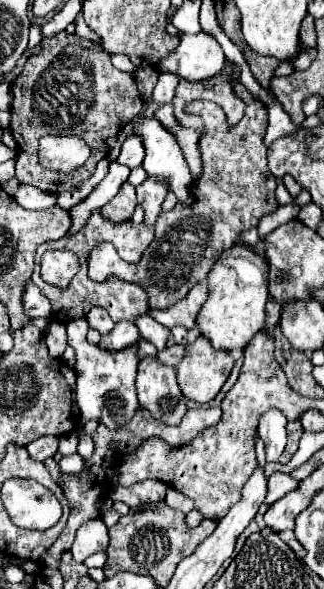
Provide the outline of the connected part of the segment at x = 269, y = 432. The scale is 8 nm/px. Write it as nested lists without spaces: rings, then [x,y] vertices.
[[[267,410],[259,422],[259,438],[265,442],[267,462],[279,462],[287,444],[287,418],[279,410]]]

